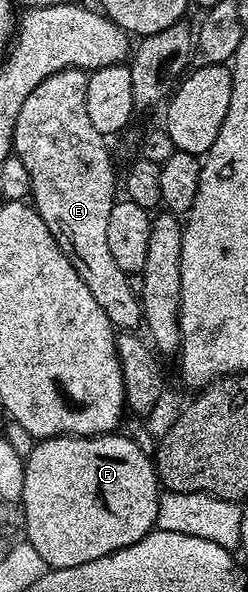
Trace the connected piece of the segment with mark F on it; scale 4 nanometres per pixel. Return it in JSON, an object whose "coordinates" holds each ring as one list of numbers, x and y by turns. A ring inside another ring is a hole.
{"coordinates":[[113,432,100,437,48,437,36,443,23,466,25,491,21,506,26,521,25,537,51,569,93,563,93,559,137,543,156,528,159,475,154,460,126,435]]}

